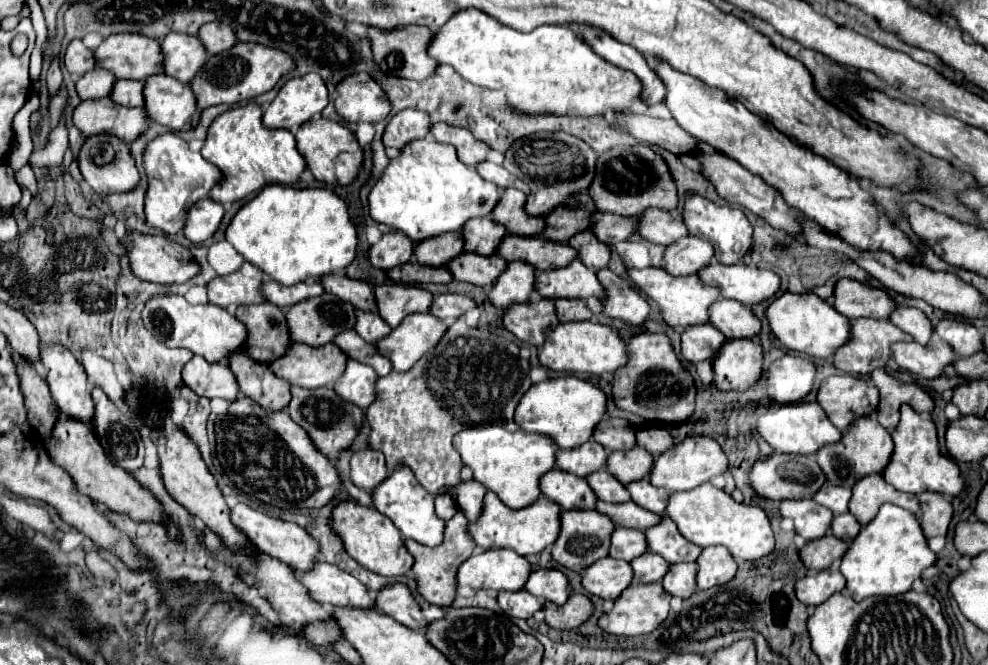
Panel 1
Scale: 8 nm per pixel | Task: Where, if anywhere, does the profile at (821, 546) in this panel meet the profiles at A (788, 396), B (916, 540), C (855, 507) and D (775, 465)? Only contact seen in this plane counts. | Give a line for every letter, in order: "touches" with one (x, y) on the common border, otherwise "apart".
A: apart
B: touches (844, 553)
C: apart
D: apart

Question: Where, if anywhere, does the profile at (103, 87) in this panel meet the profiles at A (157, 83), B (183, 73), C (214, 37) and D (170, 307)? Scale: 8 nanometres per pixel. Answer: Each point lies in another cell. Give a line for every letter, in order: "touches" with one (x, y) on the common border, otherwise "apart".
A: apart
B: apart
C: apart
D: apart

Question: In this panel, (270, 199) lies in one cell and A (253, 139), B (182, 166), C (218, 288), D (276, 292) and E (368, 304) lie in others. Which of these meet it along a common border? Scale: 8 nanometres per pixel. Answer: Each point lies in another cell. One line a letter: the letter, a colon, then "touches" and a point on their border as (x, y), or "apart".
A: touches (276, 183)
B: apart
C: touches (256, 266)
D: touches (293, 284)
E: touches (330, 273)

